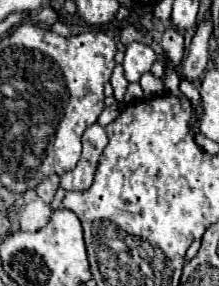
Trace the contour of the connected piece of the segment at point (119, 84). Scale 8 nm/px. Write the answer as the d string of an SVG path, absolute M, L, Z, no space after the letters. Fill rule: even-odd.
M120 65L114 67L114 73L112 73L110 83L112 83L112 87L114 87L114 97L116 97L116 101L122 103L122 95L124 95L124 91L126 91L126 87L128 87L128 81L126 81L124 71L122 71Z

